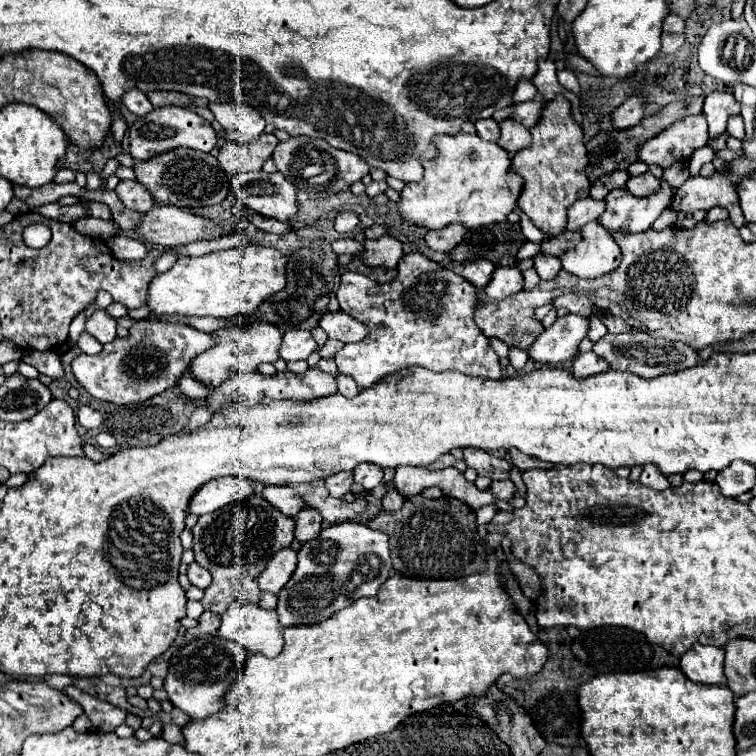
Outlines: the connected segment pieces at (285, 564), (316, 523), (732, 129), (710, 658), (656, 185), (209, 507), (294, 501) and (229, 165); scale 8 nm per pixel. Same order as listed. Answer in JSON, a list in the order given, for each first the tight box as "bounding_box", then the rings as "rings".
[{"bounding_box":[258,548,296,594],"rings":[[[282,548],[280,552],[274,554],[266,570],[260,574],[260,580],[258,580],[260,590],[278,594],[278,590],[290,580],[294,568],[296,568],[296,552],[292,548]]]},{"bounding_box":[294,508,322,544],"rings":[[[304,508],[298,516],[296,516],[296,530],[294,536],[296,540],[300,540],[302,544],[316,538],[318,532],[322,530],[322,516],[314,510],[314,508]]]},{"bounding_box":[726,116,745,138],"rings":[[[730,116],[730,120],[728,120],[728,128],[726,128],[726,130],[730,132],[730,136],[736,136],[736,138],[745,137],[743,119],[740,118],[740,116]]]},{"bounding_box":[680,642,726,684],"rings":[[[696,642],[680,658],[680,670],[692,682],[698,682],[698,684],[726,684],[722,662],[724,662],[722,648],[704,646],[704,644]]]},{"bounding_box":[626,172,660,196],"rings":[[[646,172],[646,174],[640,174],[640,176],[634,176],[626,182],[626,188],[634,194],[634,196],[652,196],[660,190],[660,180],[652,174],[652,172]]]},{"bounding_box":[190,476,254,516],"rings":[[[224,476],[214,482],[208,482],[200,488],[198,494],[194,494],[194,500],[190,500],[190,512],[196,516],[214,512],[218,508],[224,508],[238,500],[248,500],[254,494],[254,482],[242,480],[238,476]]]},{"bounding_box":[262,486,306,518],"rings":[[[266,486],[262,490],[262,498],[290,518],[294,518],[306,506],[304,500],[290,486]]]},{"bounding_box":[218,134,278,176],"rings":[[[262,134],[258,140],[250,144],[230,144],[226,142],[218,152],[218,164],[224,172],[236,176],[240,172],[260,170],[264,160],[272,156],[278,138],[274,134]]]}]

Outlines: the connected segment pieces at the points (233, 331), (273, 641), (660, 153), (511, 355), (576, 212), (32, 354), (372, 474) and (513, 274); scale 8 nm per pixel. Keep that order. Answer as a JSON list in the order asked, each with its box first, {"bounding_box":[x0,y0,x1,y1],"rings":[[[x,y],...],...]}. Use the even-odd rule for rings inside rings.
[{"bounding_box":[190,322,282,386],"rings":[[[252,322],[248,326],[222,328],[216,332],[216,336],[218,342],[210,350],[198,354],[198,358],[190,364],[190,372],[200,382],[220,386],[224,380],[228,380],[238,372],[256,372],[260,362],[274,362],[280,358],[278,348],[282,344],[282,332],[278,326],[270,322]]]},{"bounding_box":[218,602,284,658],"rings":[[[250,602],[228,604],[218,632],[222,638],[242,644],[248,652],[262,652],[268,658],[278,656],[284,646],[276,610],[264,610]]]},{"bounding_box":[638,114,708,168],"rings":[[[704,114],[688,116],[666,130],[662,130],[658,136],[646,140],[638,148],[638,160],[644,164],[656,164],[660,168],[670,168],[676,162],[688,160],[694,150],[706,146],[708,142],[708,122]]]},{"bounding_box":[508,344,528,372],"rings":[[[512,344],[512,346],[510,346],[510,352],[508,352],[508,360],[510,360],[510,364],[520,372],[520,370],[524,368],[526,360],[528,360],[528,354],[526,354],[522,348],[518,348],[516,344]]]},{"bounding_box":[566,198,604,230],"rings":[[[582,198],[576,200],[570,208],[568,208],[568,226],[566,230],[580,230],[584,224],[594,222],[602,212],[604,212],[604,200],[594,200],[594,198]]]},{"bounding_box":[22,350,64,378],"rings":[[[24,350],[22,362],[32,364],[40,374],[46,374],[50,378],[62,378],[64,368],[60,364],[60,356],[54,350]]]},{"bounding_box":[354,462,382,490],"rings":[[[362,462],[358,464],[358,468],[354,468],[354,482],[358,482],[360,486],[364,486],[364,490],[372,490],[382,482],[382,468],[378,468],[376,464],[370,462]]]},{"bounding_box":[486,262,524,300],"rings":[[[514,262],[512,266],[498,264],[486,286],[486,294],[490,300],[502,300],[514,292],[520,292],[522,288],[524,288],[524,278],[518,268],[518,262]]]}]

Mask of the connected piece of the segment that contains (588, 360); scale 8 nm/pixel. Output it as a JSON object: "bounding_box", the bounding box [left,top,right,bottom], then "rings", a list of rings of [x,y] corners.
{"bounding_box":[574,352,610,378],"rings":[[[586,352],[586,354],[578,354],[574,360],[574,376],[578,378],[586,378],[592,374],[600,374],[600,372],[608,372],[610,364],[598,356],[594,356],[594,352]]]}

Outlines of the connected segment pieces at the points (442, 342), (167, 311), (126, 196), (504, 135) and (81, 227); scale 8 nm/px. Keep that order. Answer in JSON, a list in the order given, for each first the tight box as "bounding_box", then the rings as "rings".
[{"bounding_box":[334,252,500,388],"rings":[[[414,252],[402,256],[398,264],[398,278],[390,284],[376,284],[374,280],[370,280],[360,272],[344,272],[336,296],[340,308],[350,316],[354,316],[356,320],[360,320],[370,330],[362,342],[346,344],[334,356],[338,364],[338,372],[352,376],[360,388],[370,388],[386,374],[412,366],[422,366],[434,372],[456,370],[466,376],[500,378],[498,356],[490,348],[488,338],[478,330],[478,326],[472,320],[472,312],[476,306],[476,288],[460,274],[452,272],[450,268],[438,266],[438,262],[428,260],[424,254]]]},{"bounding_box":[146,246,286,316],"rings":[[[264,246],[230,248],[204,256],[182,256],[168,272],[152,278],[146,306],[156,316],[246,316],[256,312],[260,302],[270,298],[286,284],[284,268],[286,256],[276,248]]]},{"bounding_box":[116,180,154,212],"rings":[[[122,180],[116,186],[116,194],[122,200],[122,204],[136,212],[148,212],[154,206],[154,198],[150,192],[136,180]]]},{"bounding_box":[498,118,530,156],"rings":[[[506,118],[500,122],[500,138],[498,146],[502,146],[510,156],[514,156],[520,148],[530,146],[530,130],[526,130],[522,124],[514,122],[512,118]]]},{"bounding_box":[74,218,118,240],"rings":[[[80,218],[74,224],[74,230],[84,234],[84,236],[94,236],[94,238],[102,238],[108,240],[114,234],[118,234],[118,226],[114,222],[106,222],[106,220],[98,220],[98,218]]]}]

